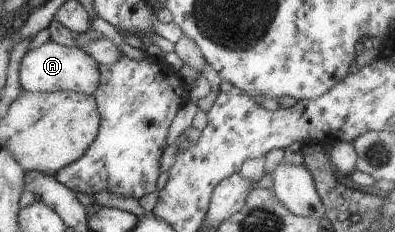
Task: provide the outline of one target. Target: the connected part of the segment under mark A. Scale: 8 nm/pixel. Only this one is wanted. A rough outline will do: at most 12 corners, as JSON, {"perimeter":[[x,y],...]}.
{"perimeter":[[48,41],[18,69],[24,92],[92,95],[98,63]]}

